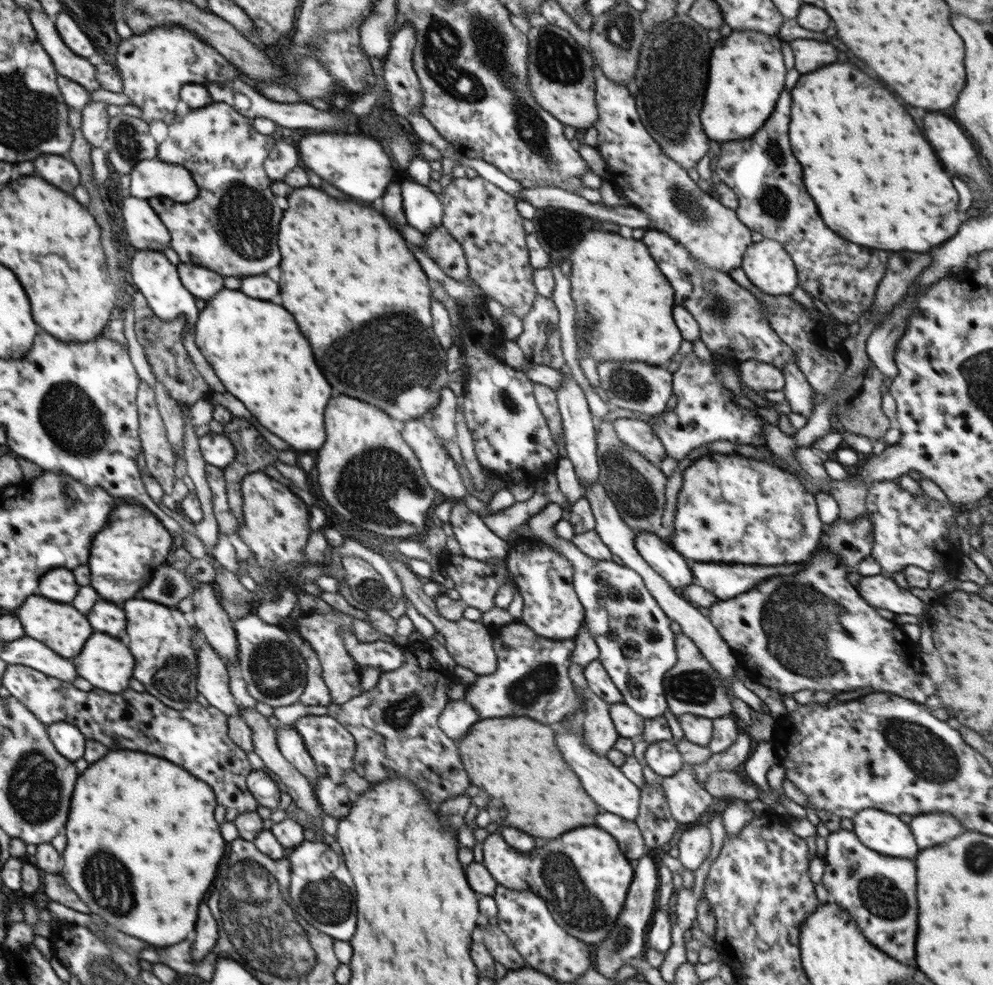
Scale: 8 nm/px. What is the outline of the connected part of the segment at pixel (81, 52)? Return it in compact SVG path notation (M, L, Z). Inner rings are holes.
M64 9L53 19L59 35L66 43L66 46L74 51L74 54L87 59L96 54L95 43L91 41L91 38L84 30L80 29L80 26L73 18L73 14Z

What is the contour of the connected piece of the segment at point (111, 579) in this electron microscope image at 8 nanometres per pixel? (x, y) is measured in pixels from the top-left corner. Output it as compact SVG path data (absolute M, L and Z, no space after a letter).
M140 506L116 508L108 530L102 530L96 546L92 546L92 562L88 562L92 588L108 602L130 600L152 580L156 566L166 562L172 550L172 537L151 510Z

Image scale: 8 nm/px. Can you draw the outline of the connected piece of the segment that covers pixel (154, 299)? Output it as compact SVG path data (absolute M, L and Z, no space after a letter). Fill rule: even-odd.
M136 250L130 262L130 276L136 290L146 297L154 314L163 320L176 320L180 316L186 318L189 326L194 326L199 317L196 298L182 284L177 266L172 264L163 251Z

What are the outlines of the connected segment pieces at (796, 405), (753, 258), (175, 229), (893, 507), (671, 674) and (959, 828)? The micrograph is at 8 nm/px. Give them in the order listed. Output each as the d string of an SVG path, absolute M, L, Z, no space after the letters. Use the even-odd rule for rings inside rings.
M794 361L784 365L782 371L785 378L785 387L783 388L785 400L789 402L793 412L802 414L808 420L814 412L812 399L814 390L811 384Z
M768 238L748 247L741 268L757 289L772 296L790 295L799 285L794 261L780 242Z
M212 102L204 108L190 109L185 116L176 114L168 124L168 137L160 144L159 159L190 171L200 192L198 198L188 203L176 203L166 197L153 197L149 199L149 204L166 225L171 237L169 246L176 251L182 263L201 266L218 274L222 268L224 276L264 274L280 264L276 236L284 210L278 206L276 196L272 194L273 181L264 171L264 161L274 148L278 135L260 134L252 123L253 119L240 114L229 104ZM206 232L218 236L218 248L206 248Z
M898 481L873 482L868 487L866 497L867 515L873 524L872 558L878 561L883 574L891 576L903 572L907 566L917 566L930 574L936 568L945 568L956 575L964 555L948 541L948 527L956 527L956 505L947 505L933 500L927 495L916 497L908 493Z
M683 632L675 635L675 648L677 662L676 665L668 670L664 678L664 695L668 703L668 713L675 715L677 718L682 714L694 714L703 718L724 718L733 713L732 701L728 696L720 676L716 669L708 663L696 643Z
M948 813L919 814L910 822L912 834L919 848L930 848L936 844L944 844L946 840L956 838L967 828Z

